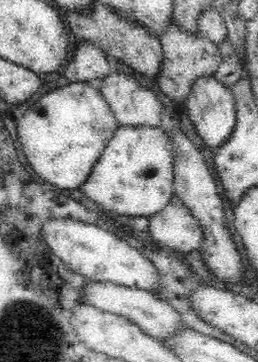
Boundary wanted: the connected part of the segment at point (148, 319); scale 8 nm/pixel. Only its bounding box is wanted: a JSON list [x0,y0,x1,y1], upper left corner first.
[80,280,182,339]

